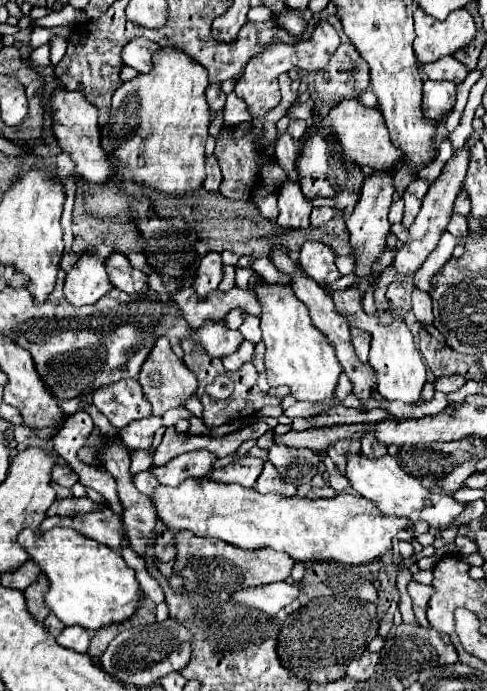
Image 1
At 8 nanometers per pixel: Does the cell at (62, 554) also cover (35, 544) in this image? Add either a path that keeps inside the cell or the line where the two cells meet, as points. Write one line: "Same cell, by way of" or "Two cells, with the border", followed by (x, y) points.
Same cell, by way of (48, 549)

